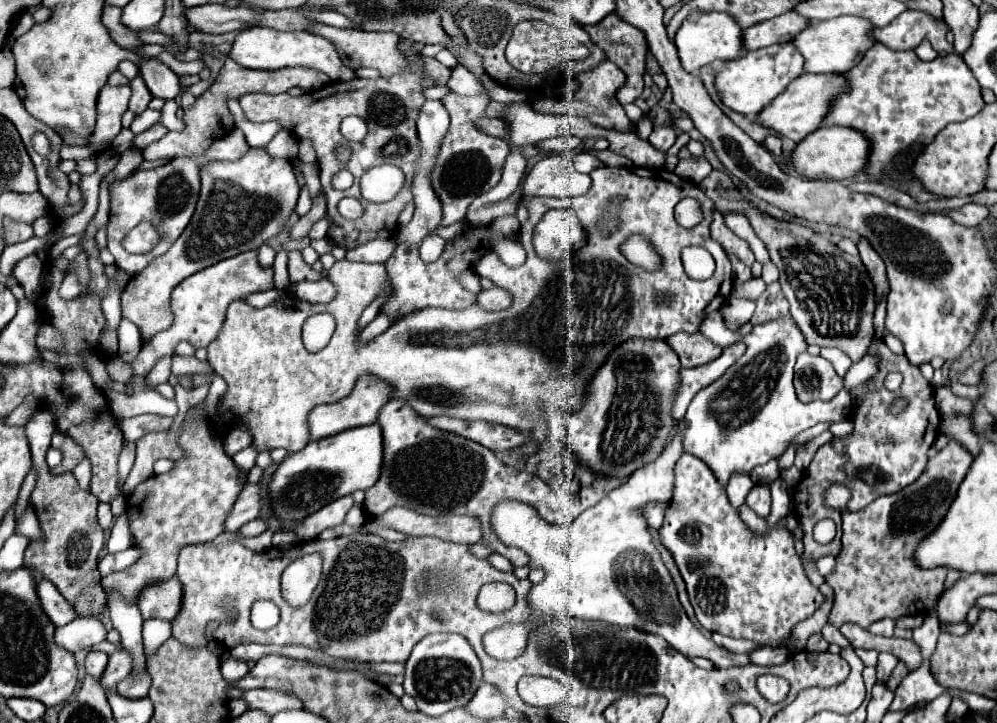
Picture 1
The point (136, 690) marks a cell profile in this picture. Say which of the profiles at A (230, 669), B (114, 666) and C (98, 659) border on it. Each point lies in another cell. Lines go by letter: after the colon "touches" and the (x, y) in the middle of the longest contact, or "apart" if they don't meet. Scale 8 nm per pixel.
A: apart
B: touches (121, 680)
C: apart

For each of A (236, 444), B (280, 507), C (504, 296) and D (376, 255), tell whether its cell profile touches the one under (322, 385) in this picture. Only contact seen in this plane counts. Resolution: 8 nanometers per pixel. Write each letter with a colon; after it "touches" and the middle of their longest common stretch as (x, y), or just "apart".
A: touches (243, 429)
B: touches (300, 449)
C: touches (498, 310)
D: touches (364, 261)

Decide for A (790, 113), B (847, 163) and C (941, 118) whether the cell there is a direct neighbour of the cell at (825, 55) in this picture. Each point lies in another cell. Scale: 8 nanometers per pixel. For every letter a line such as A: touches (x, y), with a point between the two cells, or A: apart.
A: touches (821, 73)
B: apart
C: touches (859, 60)

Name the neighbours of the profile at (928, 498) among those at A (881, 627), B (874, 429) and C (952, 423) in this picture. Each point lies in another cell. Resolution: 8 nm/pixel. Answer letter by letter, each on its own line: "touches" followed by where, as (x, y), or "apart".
A: touches (882, 619)
B: touches (891, 492)
C: touches (962, 446)

